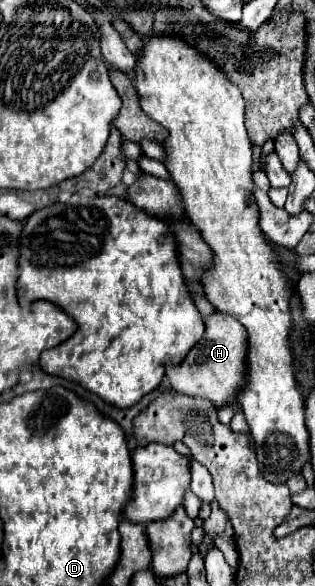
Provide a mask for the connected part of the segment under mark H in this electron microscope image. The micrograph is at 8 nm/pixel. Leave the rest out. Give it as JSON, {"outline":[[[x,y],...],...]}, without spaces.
{"outline":[[[216,311],[204,323],[206,323],[204,339],[188,353],[188,357],[178,367],[170,367],[166,371],[166,377],[168,377],[168,381],[176,393],[182,393],[188,397],[204,397],[216,409],[220,409],[222,405],[230,405],[230,403],[238,405],[238,395],[244,389],[244,385],[248,383],[248,333],[236,319],[232,319],[220,311]]]}

